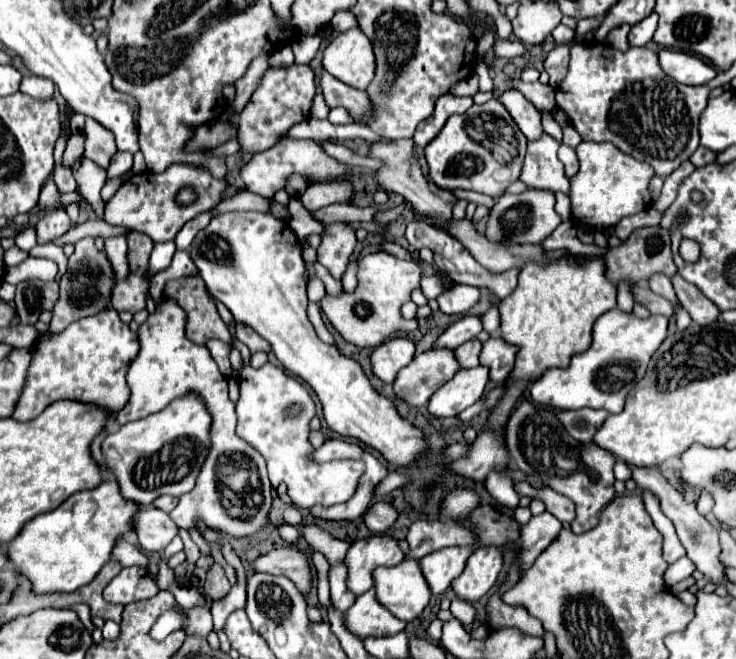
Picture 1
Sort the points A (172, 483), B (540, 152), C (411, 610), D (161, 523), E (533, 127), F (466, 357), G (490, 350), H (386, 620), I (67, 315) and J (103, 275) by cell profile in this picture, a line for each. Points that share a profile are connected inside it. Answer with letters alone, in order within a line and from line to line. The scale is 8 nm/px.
A
B
C
D
E
F
G
H
I J

